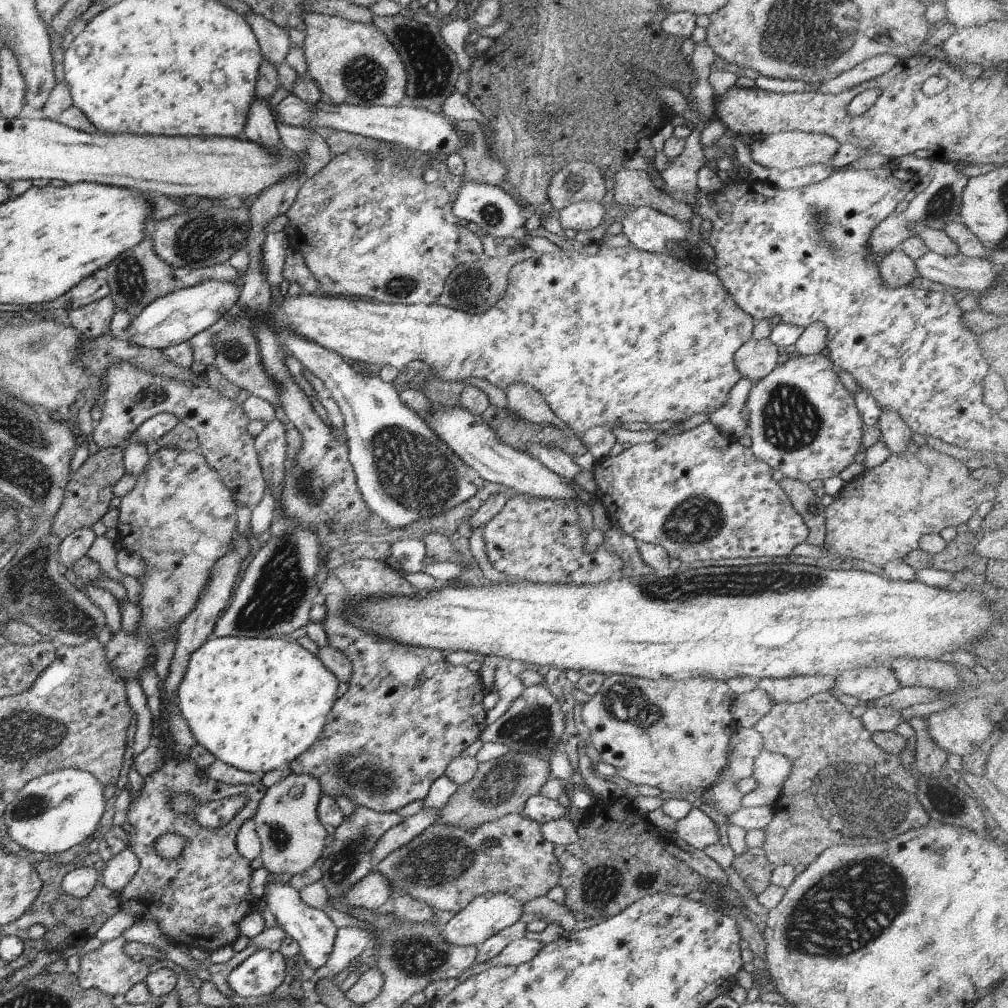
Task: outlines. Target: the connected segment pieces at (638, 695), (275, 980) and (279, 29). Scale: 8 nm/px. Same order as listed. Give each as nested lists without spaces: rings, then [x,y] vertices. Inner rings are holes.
[[[609,675],[598,692],[582,707],[581,716],[590,729],[589,742],[602,750],[604,762],[612,764],[620,776],[634,784],[656,788],[656,793],[696,791],[714,784],[727,764],[727,750],[737,729],[731,713],[735,696],[726,681],[692,677],[674,680],[644,679],[630,675]]]
[[[259,950],[234,968],[228,984],[235,994],[254,998],[271,996],[286,978],[285,958],[280,951]]]
[[[253,9],[251,10],[243,16],[244,20],[254,31],[263,58],[274,63],[277,70],[279,64],[285,60],[291,46],[287,30],[281,24],[271,21]]]

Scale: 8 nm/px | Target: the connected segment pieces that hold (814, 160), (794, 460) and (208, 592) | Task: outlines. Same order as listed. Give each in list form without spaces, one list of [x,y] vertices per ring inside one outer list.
[[[788,131],[754,139],[754,142],[750,145],[750,150],[753,160],[770,169],[770,171],[789,171],[810,165],[826,165],[832,167],[830,162],[836,156],[838,147],[839,142],[830,135]]]
[[[822,353],[798,355],[786,360],[762,380],[755,382],[747,400],[750,412],[749,435],[751,449],[772,470],[780,470],[785,477],[812,482],[838,476],[854,462],[856,453],[863,449],[864,424],[854,397],[840,381],[830,357]]]
[[[239,532],[233,536],[233,542],[231,548],[226,556],[220,558],[220,560],[214,565],[211,570],[211,578],[208,584],[205,586],[203,593],[200,595],[199,601],[195,606],[195,609],[186,615],[186,618],[179,624],[177,628],[177,641],[176,648],[171,664],[168,668],[168,674],[163,684],[163,702],[172,702],[177,700],[177,690],[180,686],[180,682],[187,671],[187,664],[190,660],[191,654],[198,650],[214,632],[217,620],[221,616],[222,610],[226,608],[228,600],[234,592],[234,582],[236,582],[236,576],[240,568],[241,562],[248,556],[253,539],[244,539],[240,536]]]

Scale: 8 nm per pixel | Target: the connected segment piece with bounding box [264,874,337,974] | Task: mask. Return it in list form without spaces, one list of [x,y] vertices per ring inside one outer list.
[[[270,874],[269,878],[270,881],[266,884],[264,893],[268,903],[265,909],[269,909],[276,916],[278,924],[284,926],[285,932],[298,942],[299,952],[304,956],[306,964],[316,970],[318,974],[318,969],[324,967],[331,957],[337,931],[336,926],[324,911],[308,906],[301,899],[296,888],[290,886],[290,882],[274,884],[276,876]]]

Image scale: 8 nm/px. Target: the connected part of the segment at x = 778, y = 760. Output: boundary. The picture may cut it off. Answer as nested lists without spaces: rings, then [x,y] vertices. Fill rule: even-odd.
[[[763,749],[761,754],[755,758],[752,776],[757,782],[756,788],[743,795],[743,806],[774,805],[792,771],[793,760],[789,756]]]

